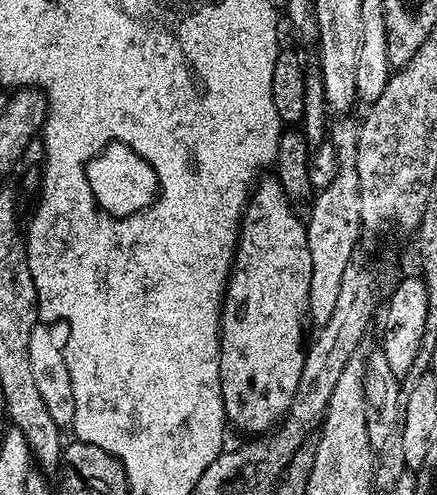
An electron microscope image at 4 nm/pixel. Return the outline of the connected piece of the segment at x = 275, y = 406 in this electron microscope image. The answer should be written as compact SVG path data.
M274 176L265 178L252 189L247 209L243 211L239 243L235 245L235 262L227 278L223 316L219 319L219 378L223 411L227 414L228 423L244 430L247 436L268 433L282 422L289 404L293 404L297 380L301 380L305 353L303 321L306 323L309 318L309 276L313 276L313 256L309 256L304 219L285 196L279 179Z

